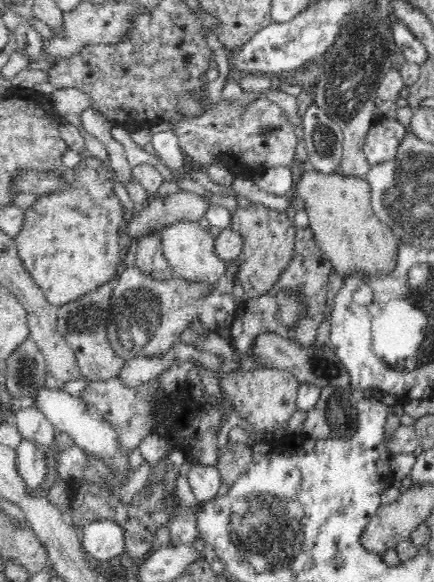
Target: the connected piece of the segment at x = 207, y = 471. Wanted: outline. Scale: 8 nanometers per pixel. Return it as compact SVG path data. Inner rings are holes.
M192 464L187 478L195 499L202 503L214 499L223 483L217 465Z

